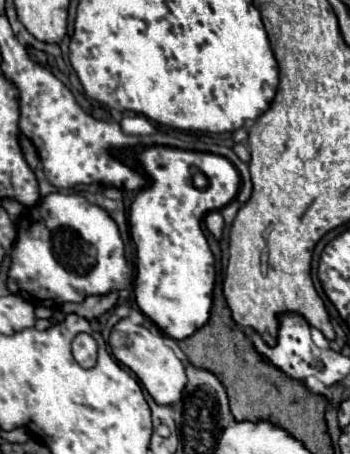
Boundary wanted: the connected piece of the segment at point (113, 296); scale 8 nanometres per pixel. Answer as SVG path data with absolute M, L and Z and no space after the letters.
M109 293L103 297L87 297L83 303L77 303L77 305L65 303L65 305L61 305L61 311L65 315L77 313L77 315L83 315L87 321L93 321L93 319L99 319L109 309L113 309L115 303L117 303L117 293Z

